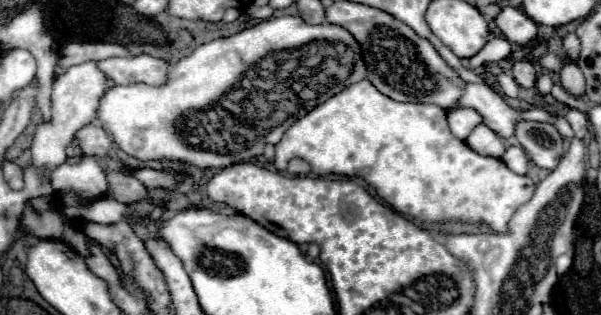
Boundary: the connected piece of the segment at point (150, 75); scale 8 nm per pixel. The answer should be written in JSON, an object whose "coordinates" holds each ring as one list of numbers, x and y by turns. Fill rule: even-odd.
{"coordinates":[[148,54,128,56,128,58,108,58,108,60,100,60,98,66,116,84,144,82,150,86,162,86,172,68,170,62]]}

